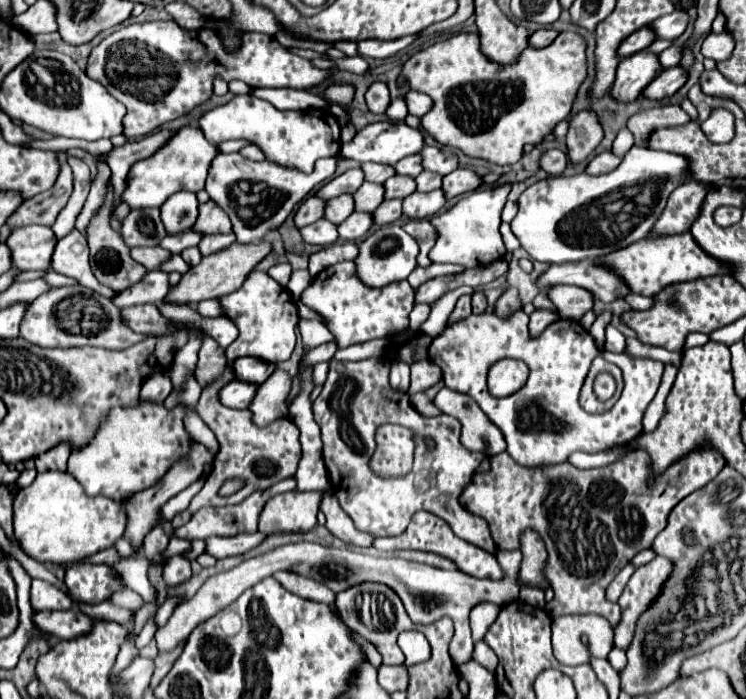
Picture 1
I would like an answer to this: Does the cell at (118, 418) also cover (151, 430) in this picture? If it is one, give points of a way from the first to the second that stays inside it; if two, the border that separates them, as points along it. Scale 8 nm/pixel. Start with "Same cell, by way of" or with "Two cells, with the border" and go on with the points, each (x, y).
Same cell, by way of (135, 424)

